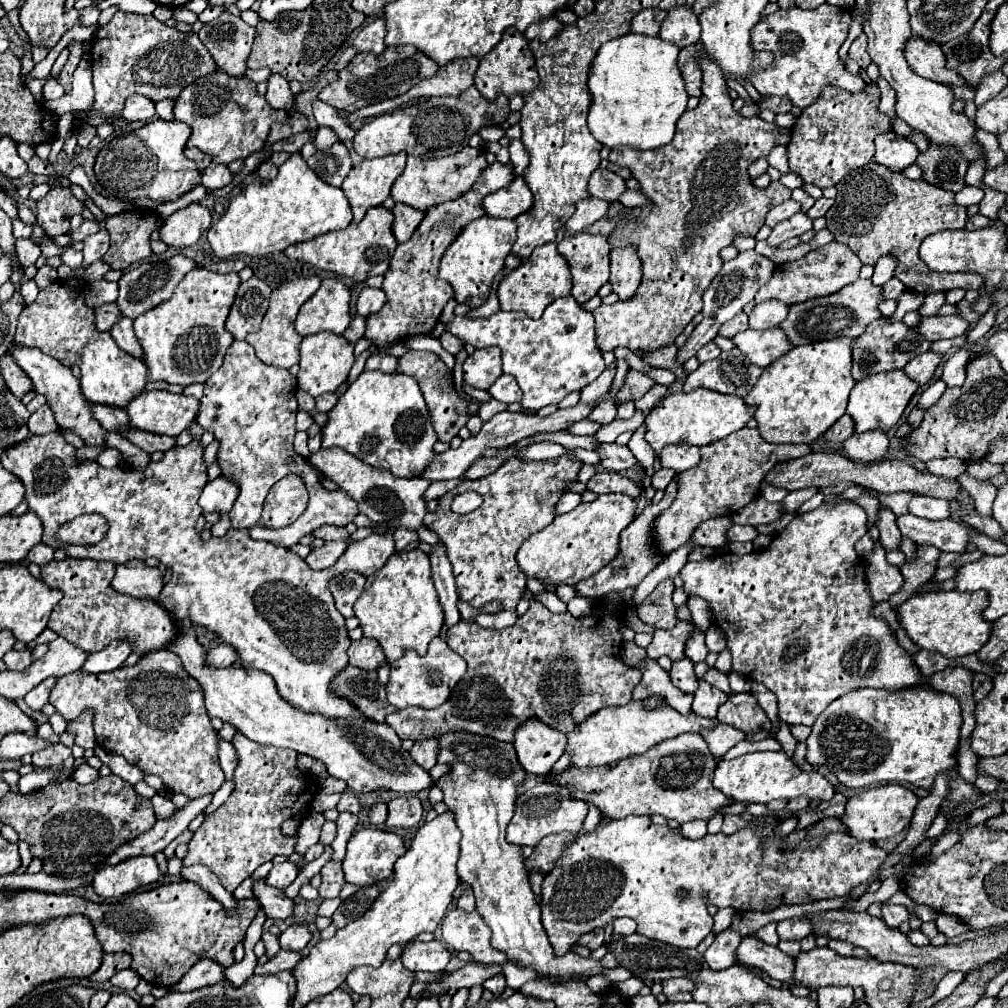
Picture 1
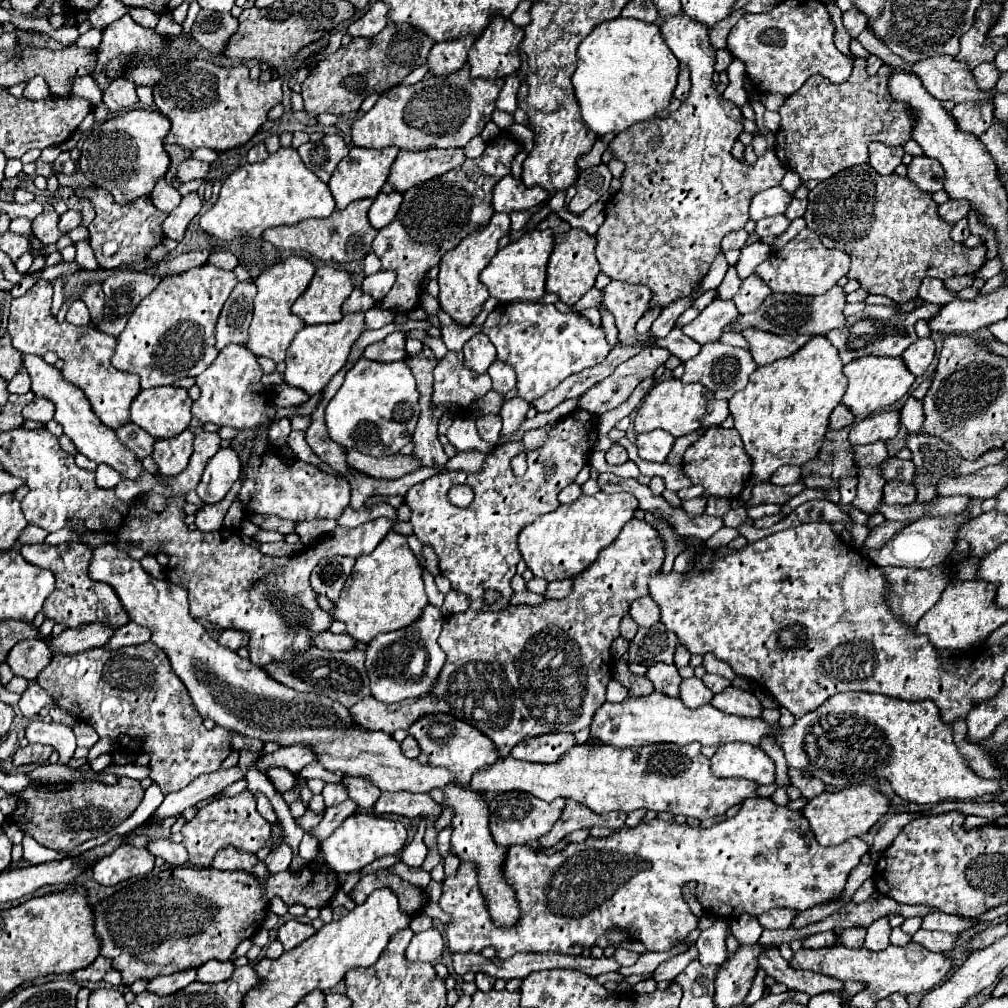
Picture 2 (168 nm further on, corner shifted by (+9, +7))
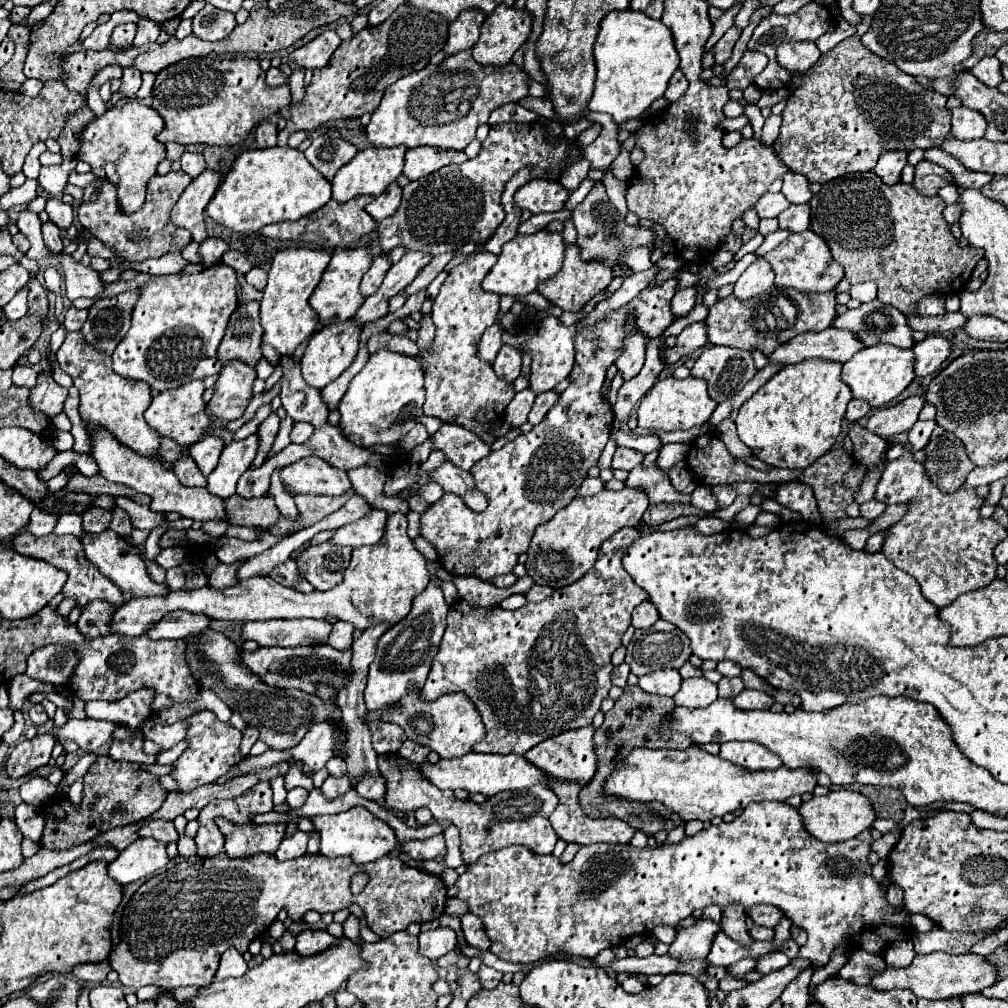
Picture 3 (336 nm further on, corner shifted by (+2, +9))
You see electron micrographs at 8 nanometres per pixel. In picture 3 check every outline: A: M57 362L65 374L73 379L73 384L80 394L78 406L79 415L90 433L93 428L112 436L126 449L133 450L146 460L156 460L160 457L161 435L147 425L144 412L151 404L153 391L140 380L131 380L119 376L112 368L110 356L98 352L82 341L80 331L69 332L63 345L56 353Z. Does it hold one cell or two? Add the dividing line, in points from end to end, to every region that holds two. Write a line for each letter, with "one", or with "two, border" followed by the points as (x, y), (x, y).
A: one

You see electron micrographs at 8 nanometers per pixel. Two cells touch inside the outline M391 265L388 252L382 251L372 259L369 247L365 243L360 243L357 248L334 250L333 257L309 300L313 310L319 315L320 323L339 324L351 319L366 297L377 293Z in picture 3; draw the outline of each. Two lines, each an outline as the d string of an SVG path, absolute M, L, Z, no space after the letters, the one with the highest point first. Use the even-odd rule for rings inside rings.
M360 243L357 248L334 250L333 257L309 300L313 310L319 315L322 325L343 323L355 315L355 312L363 305L363 301L366 300L366 297L361 295L360 285L363 274L371 264L371 253L365 243Z
M382 251L379 256L372 259L372 264L363 274L360 285L361 295L363 297L373 296L377 293L379 287L384 281L385 273L391 268L392 262L388 252Z

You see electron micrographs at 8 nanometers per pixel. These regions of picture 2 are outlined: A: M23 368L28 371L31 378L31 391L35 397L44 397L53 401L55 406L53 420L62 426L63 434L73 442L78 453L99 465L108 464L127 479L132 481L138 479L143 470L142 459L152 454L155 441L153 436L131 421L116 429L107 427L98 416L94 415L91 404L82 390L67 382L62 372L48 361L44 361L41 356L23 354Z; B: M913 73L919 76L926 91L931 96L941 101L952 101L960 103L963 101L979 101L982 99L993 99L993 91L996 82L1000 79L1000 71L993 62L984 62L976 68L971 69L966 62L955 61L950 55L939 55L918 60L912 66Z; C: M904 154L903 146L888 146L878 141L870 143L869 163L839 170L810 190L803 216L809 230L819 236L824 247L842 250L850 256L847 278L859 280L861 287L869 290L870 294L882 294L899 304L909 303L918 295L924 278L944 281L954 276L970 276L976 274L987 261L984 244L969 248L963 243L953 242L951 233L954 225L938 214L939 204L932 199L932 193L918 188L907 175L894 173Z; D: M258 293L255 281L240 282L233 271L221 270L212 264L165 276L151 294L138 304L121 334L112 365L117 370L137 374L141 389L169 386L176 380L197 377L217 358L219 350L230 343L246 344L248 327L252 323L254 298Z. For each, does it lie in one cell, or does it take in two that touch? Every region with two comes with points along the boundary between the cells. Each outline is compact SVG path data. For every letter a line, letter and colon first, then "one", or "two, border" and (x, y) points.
A: two, border (114, 429), (115, 435), (140, 461)
B: two, border (972, 69), (971, 72), (976, 85), (980, 89), (991, 92)
C: two, border (869, 163), (879, 173), (893, 173)
D: two, border (239, 281), (231, 289), (219, 311), (214, 326), (215, 347), (218, 350)

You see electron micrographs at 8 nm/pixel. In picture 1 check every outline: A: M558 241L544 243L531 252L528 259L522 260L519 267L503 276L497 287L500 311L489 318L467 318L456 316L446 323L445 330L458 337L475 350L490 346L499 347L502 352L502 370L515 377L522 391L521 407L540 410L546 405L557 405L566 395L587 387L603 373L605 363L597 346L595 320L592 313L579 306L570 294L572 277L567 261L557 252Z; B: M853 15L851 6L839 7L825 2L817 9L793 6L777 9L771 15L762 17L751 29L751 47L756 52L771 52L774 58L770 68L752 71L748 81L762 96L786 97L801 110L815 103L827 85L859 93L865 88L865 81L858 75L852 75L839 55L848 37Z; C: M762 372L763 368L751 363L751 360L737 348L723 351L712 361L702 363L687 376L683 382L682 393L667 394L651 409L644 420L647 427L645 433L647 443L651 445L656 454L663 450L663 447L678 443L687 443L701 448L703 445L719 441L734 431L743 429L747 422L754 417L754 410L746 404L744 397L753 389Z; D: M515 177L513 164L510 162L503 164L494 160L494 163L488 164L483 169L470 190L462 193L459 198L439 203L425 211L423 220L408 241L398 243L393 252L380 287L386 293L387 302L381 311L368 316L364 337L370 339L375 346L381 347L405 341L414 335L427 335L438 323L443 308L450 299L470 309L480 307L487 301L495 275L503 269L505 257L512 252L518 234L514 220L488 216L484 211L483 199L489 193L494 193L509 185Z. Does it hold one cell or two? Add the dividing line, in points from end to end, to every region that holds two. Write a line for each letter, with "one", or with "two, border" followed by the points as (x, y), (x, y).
A: two, border (570, 294), (553, 300), (538, 318), (533, 318), (522, 310), (501, 310)
B: one
C: two, border (683, 392), (704, 387), (722, 393), (736, 394), (743, 398)
D: two, border (486, 214), (469, 222), (448, 245), (439, 260), (438, 275), (449, 284), (454, 298)

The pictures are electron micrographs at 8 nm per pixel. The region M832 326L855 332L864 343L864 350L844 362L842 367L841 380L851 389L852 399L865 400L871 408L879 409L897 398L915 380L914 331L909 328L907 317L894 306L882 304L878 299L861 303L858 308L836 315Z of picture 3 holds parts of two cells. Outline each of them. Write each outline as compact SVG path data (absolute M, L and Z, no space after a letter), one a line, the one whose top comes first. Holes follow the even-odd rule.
M878 299L836 315L832 326L855 332L864 347L892 344L899 348L912 348L914 345L914 331L909 328L907 317L894 306L882 304Z
M892 344L864 347L843 363L841 380L851 389L852 399L865 400L871 408L879 409L897 398L916 378L916 354L912 348L899 348Z

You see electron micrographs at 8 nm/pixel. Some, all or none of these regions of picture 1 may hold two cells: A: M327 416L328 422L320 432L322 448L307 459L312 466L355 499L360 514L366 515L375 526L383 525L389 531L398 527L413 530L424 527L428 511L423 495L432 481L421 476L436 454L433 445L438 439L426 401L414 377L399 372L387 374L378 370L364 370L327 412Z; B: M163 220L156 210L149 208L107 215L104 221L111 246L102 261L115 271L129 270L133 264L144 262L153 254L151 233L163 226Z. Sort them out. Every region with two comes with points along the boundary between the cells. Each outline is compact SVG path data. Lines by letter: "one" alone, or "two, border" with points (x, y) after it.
A: two, border (322, 448), (343, 448), (368, 465), (382, 467), (396, 476), (420, 477)
B: one

